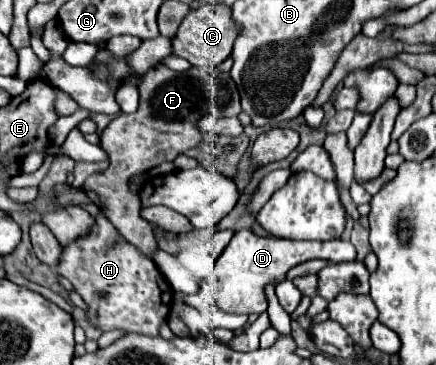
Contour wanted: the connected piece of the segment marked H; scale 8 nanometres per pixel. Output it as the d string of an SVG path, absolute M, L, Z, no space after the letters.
M97 214L95 228L85 236L63 246L61 260L57 264L57 274L67 278L77 294L89 306L87 314L93 326L103 332L113 328L123 328L125 332L157 336L159 324L167 320L169 304L173 300L173 290L163 278L153 260L139 254L133 244L125 244L123 236L115 232L113 224Z

